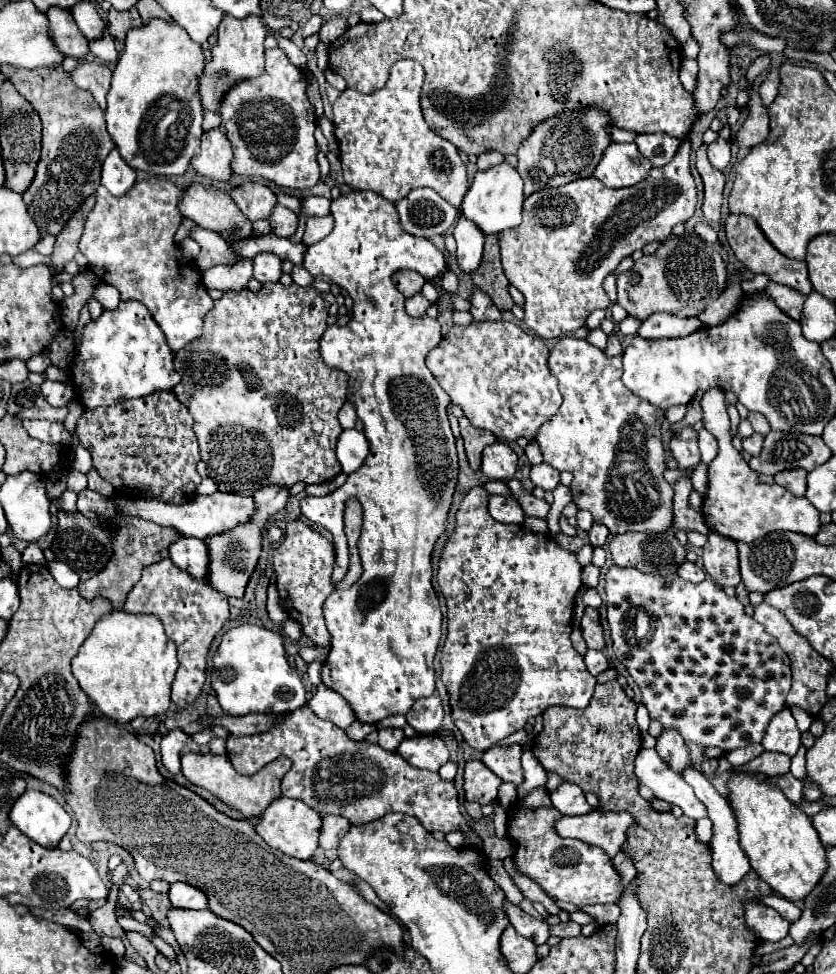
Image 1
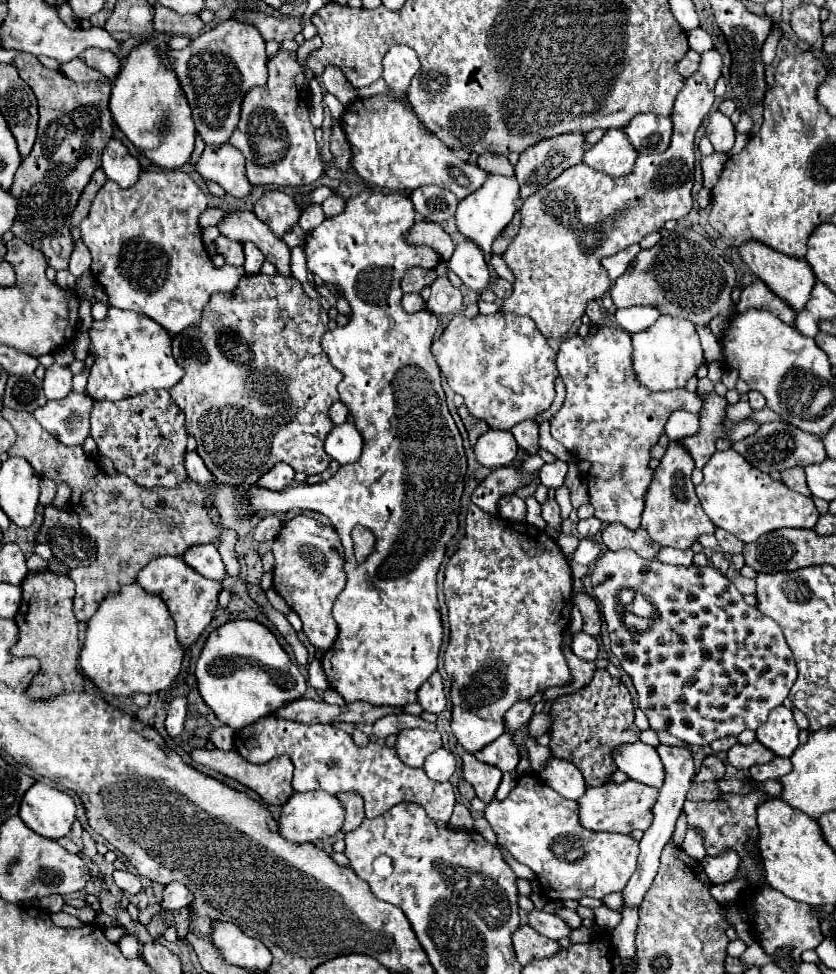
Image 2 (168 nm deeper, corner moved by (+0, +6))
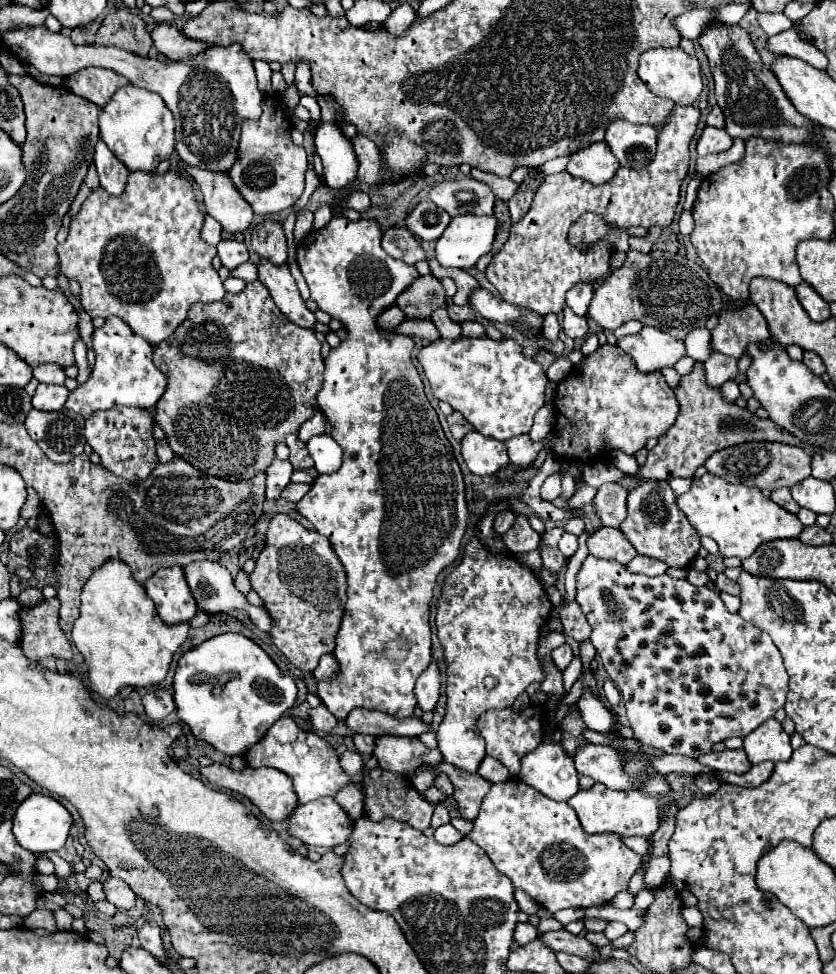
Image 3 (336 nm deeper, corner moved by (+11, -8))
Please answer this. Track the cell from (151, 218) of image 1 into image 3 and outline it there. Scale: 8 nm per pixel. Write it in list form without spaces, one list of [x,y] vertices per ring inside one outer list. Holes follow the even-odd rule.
[[[130,172],[126,192],[122,196],[110,196],[104,188],[92,192],[82,210],[72,218],[70,232],[64,244],[58,244],[60,274],[74,278],[82,288],[82,306],[92,318],[122,318],[134,334],[142,336],[150,344],[166,340],[186,320],[186,312],[194,302],[218,302],[224,298],[226,288],[218,272],[212,266],[216,248],[204,244],[200,228],[204,214],[198,210],[192,186],[176,172],[152,174]]]

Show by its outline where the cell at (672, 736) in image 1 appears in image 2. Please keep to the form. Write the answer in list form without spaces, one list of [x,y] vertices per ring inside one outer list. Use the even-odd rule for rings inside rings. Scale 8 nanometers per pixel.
[[[659,746],[657,748],[659,756],[661,756],[661,762],[665,766],[665,782],[663,782],[663,788],[659,790],[659,798],[653,806],[653,824],[651,828],[645,832],[645,836],[641,838],[639,846],[641,846],[641,854],[639,854],[639,860],[637,860],[637,870],[633,872],[629,884],[625,886],[623,890],[623,900],[627,906],[639,906],[643,902],[643,896],[645,892],[649,890],[653,878],[657,876],[657,868],[659,868],[659,856],[665,848],[665,844],[671,840],[673,836],[673,830],[675,830],[675,822],[683,810],[683,802],[685,802],[685,794],[689,790],[689,784],[691,784],[691,778],[695,776],[695,770],[693,770],[693,758],[691,758],[691,752],[687,748],[675,748],[675,746]]]

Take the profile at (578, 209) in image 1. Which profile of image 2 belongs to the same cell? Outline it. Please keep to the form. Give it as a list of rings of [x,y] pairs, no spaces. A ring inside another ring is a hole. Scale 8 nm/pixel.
[[[707,50],[701,54],[701,66],[697,74],[685,80],[683,90],[675,98],[673,114],[670,116],[673,131],[669,148],[665,152],[651,156],[639,154],[633,172],[617,178],[607,176],[587,164],[571,166],[521,204],[519,234],[503,254],[505,264],[515,274],[515,282],[511,296],[503,300],[502,312],[529,316],[545,338],[565,338],[573,322],[585,314],[587,302],[601,298],[609,290],[611,280],[607,276],[607,270],[601,266],[601,260],[639,242],[649,232],[661,232],[667,220],[679,220],[689,214],[693,206],[691,188],[695,164],[695,134],[705,114],[709,114],[713,106],[713,86],[721,76],[721,66],[723,62],[717,50]]]

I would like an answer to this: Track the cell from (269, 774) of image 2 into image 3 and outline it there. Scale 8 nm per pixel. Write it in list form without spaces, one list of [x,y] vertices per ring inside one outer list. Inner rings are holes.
[[[210,764],[206,768],[200,768],[202,778],[216,786],[216,788],[224,788],[236,794],[246,796],[248,800],[252,800],[254,806],[260,808],[260,812],[270,820],[270,822],[280,822],[286,820],[288,814],[292,814],[292,810],[296,808],[296,792],[292,790],[292,780],[286,774],[280,774],[278,770],[272,768],[244,768],[244,770],[232,770],[224,764]]]

